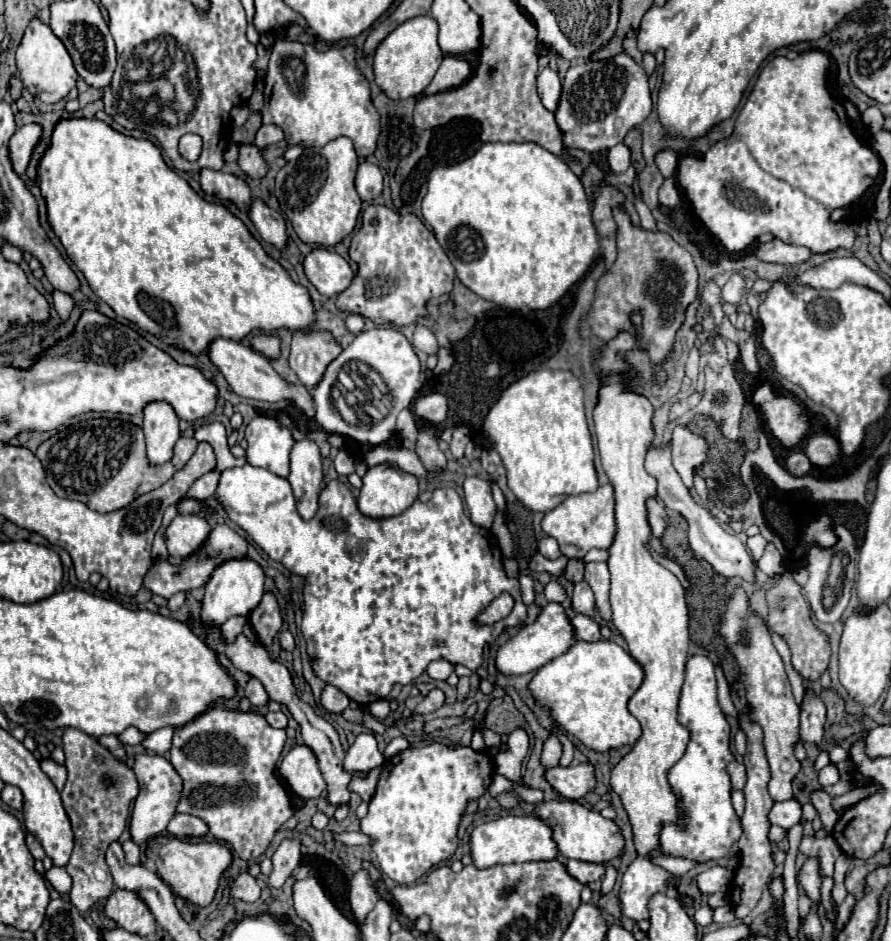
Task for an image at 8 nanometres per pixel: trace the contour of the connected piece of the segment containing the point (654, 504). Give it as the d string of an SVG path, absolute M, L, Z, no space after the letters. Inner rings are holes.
M657 498L647 500L647 520L649 520L651 532L657 538L661 538L663 530L667 528L667 514L665 514L665 506Z

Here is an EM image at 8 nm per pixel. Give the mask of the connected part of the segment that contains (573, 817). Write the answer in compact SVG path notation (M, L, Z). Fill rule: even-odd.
M549 800L535 806L533 814L549 824L553 828L553 840L557 844L557 850L567 860L583 860L583 862L597 862L607 864L615 856L621 856L623 852L623 836L619 826L613 820L603 818L599 812L583 806L575 800Z

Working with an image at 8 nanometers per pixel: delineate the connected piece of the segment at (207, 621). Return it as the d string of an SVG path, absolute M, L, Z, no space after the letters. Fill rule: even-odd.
M251 558L243 560L227 560L223 562L211 576L211 580L205 586L203 606L201 606L201 622L203 626L223 626L225 620L231 616L243 616L247 618L249 612L261 602L265 586L265 574L259 564L255 564Z

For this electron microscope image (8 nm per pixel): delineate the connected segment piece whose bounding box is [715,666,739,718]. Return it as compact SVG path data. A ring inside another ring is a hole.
M721 666L715 668L715 674L717 674L717 684L719 684L719 706L721 706L721 710L723 710L727 716L737 718L739 712L737 712L737 708L733 706L733 700L731 700L731 694L729 694L729 684L727 684L727 680L725 680L725 676L723 676Z

